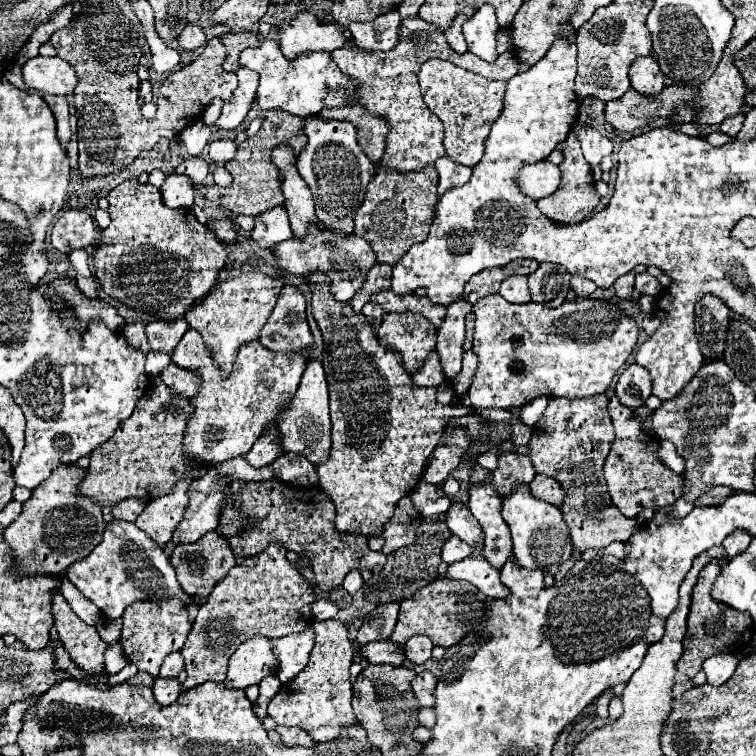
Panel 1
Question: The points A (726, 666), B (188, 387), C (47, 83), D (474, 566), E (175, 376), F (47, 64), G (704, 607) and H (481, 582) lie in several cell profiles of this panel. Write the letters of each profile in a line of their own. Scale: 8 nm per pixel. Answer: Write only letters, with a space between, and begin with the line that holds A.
A
B E
C F
D H
G

